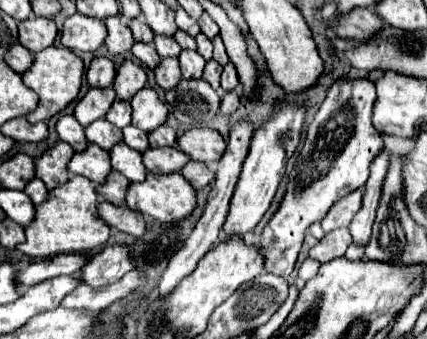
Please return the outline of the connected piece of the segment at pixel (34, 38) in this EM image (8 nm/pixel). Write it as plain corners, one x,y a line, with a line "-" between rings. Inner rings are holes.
32,16
26,22
20,22
18,30
20,30
18,34
20,44
26,46
30,52
40,52
52,46
58,32
52,18
38,18
38,16

